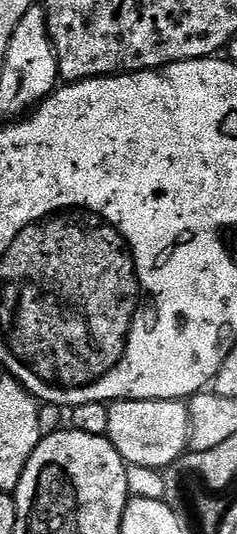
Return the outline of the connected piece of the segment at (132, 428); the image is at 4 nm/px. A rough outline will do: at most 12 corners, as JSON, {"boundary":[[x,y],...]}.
{"boundary":[[180,400],[109,405],[106,436],[127,465],[166,470],[190,442]]}

